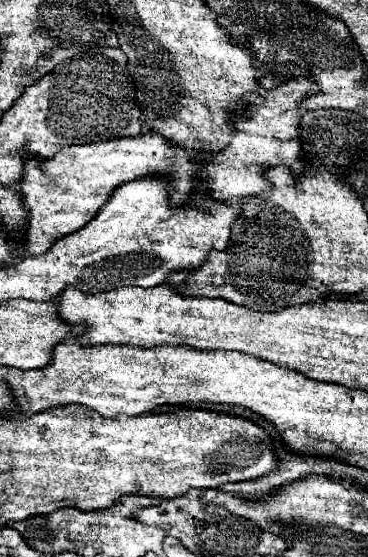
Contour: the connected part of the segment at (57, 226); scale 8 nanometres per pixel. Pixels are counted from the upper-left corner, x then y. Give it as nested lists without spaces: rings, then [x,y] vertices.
[[[300,77],[294,81],[284,81],[280,87],[268,91],[266,97],[262,97],[260,101],[248,103],[246,111],[242,111],[236,117],[236,135],[230,141],[230,147],[210,157],[208,165],[202,165],[200,159],[190,157],[186,151],[172,147],[162,135],[150,133],[150,131],[138,137],[122,137],[122,139],[90,143],[90,145],[70,145],[70,147],[64,147],[64,151],[58,153],[54,159],[38,159],[34,155],[26,157],[26,167],[24,167],[22,179],[18,181],[22,203],[24,203],[24,209],[28,211],[28,221],[26,221],[26,229],[22,233],[22,243],[20,243],[24,257],[44,255],[60,237],[82,229],[100,211],[100,207],[108,201],[110,193],[118,185],[138,179],[138,177],[166,175],[174,187],[172,205],[184,205],[190,197],[190,191],[196,185],[208,187],[210,195],[218,201],[230,201],[230,199],[242,199],[242,197],[266,193],[274,189],[274,185],[266,177],[266,171],[276,165],[286,165],[294,177],[302,177],[310,165],[310,157],[306,155],[304,145],[300,141],[300,121],[302,121],[300,103],[316,95],[318,91],[320,91],[320,85],[316,85],[312,79]]]

